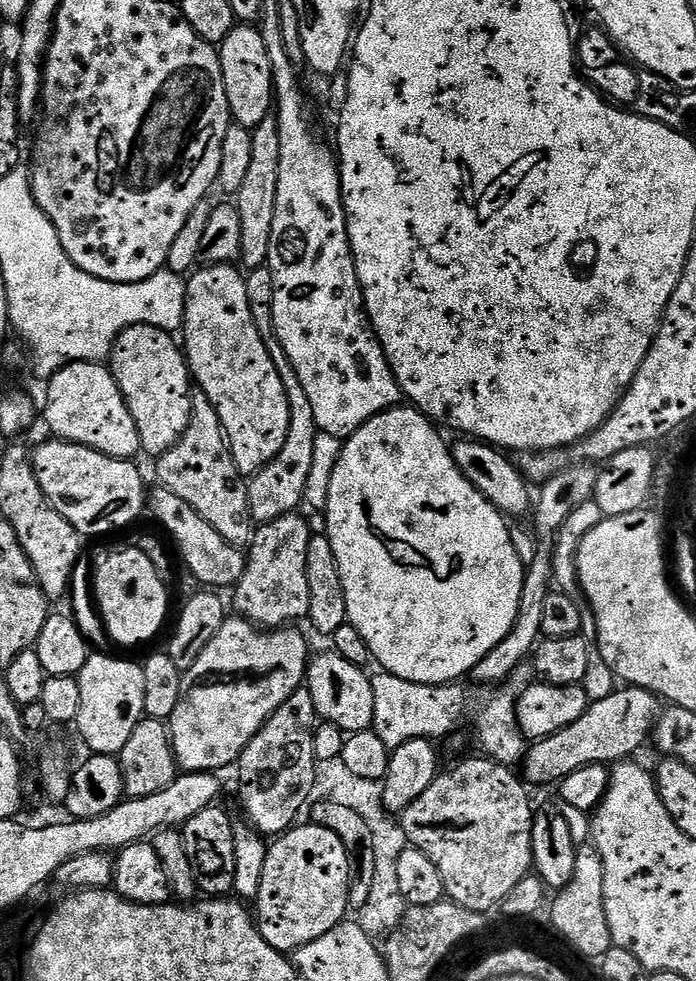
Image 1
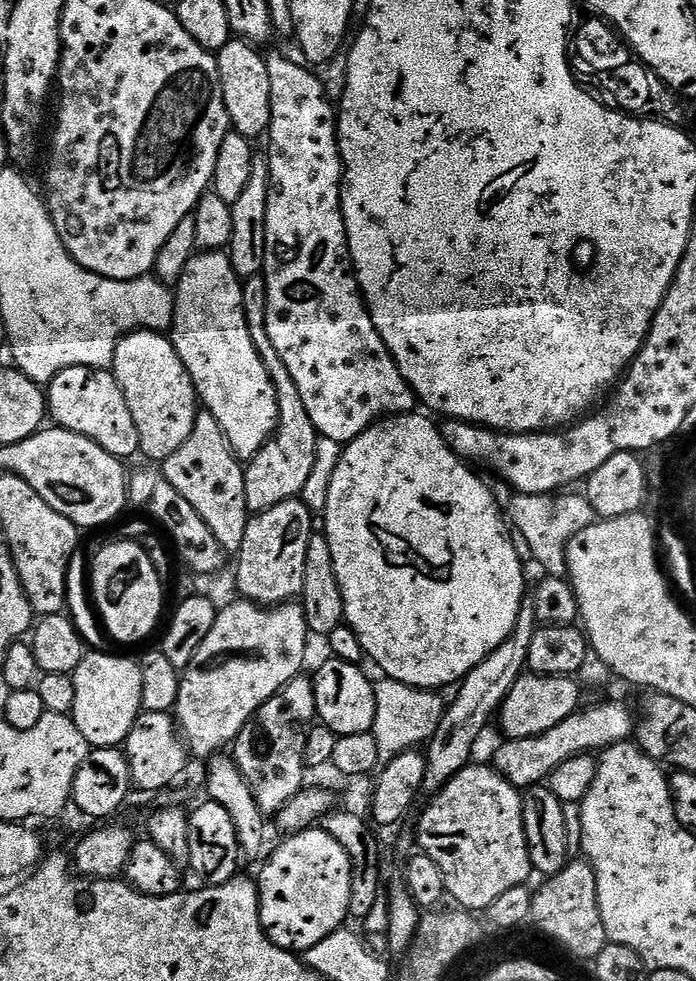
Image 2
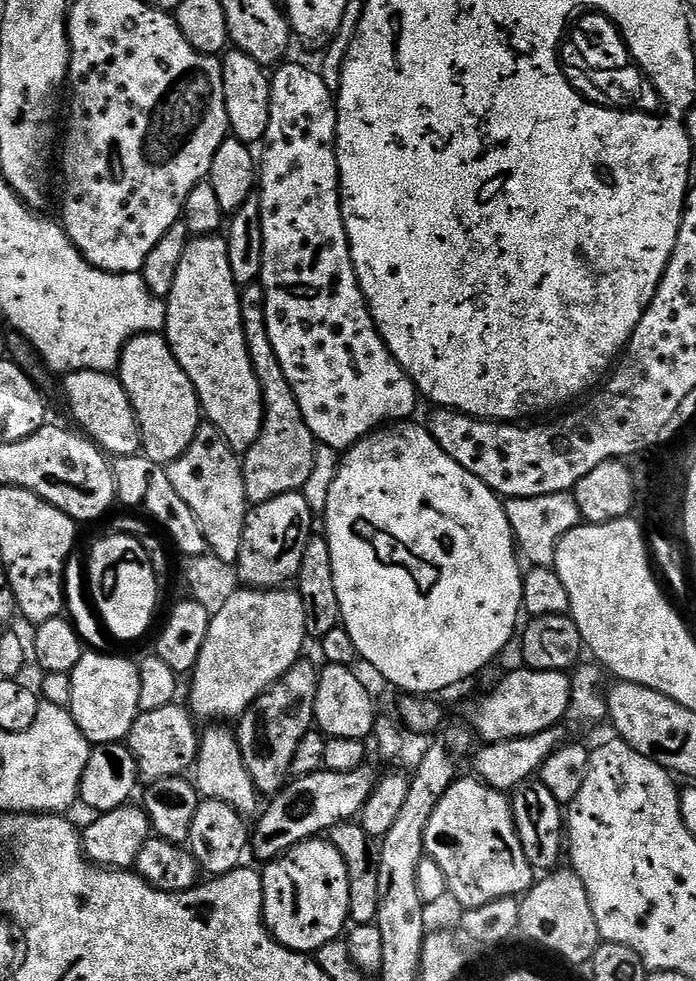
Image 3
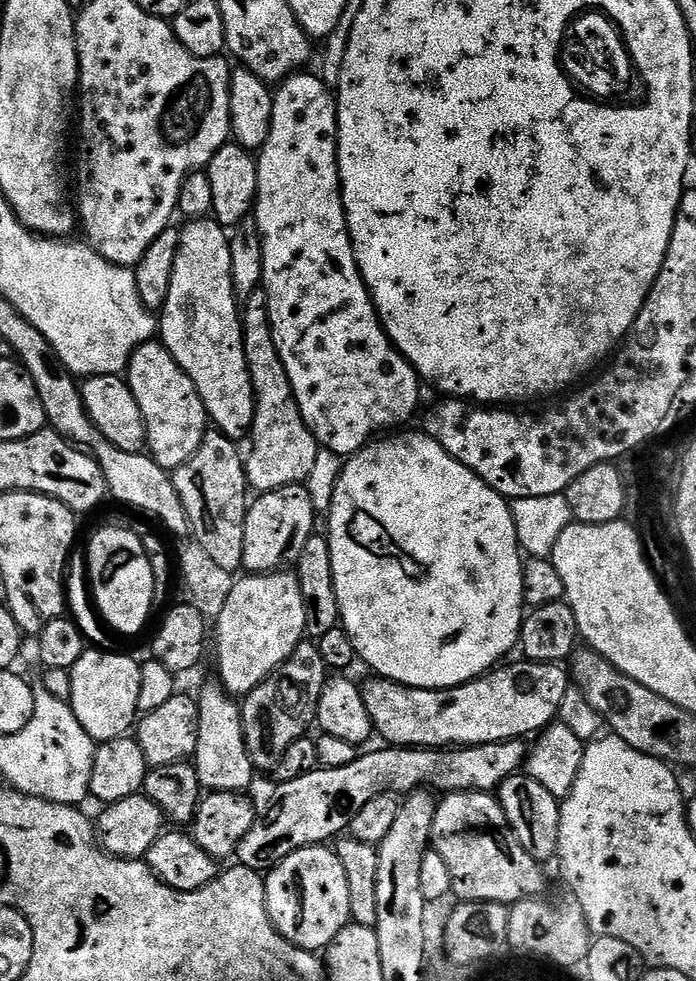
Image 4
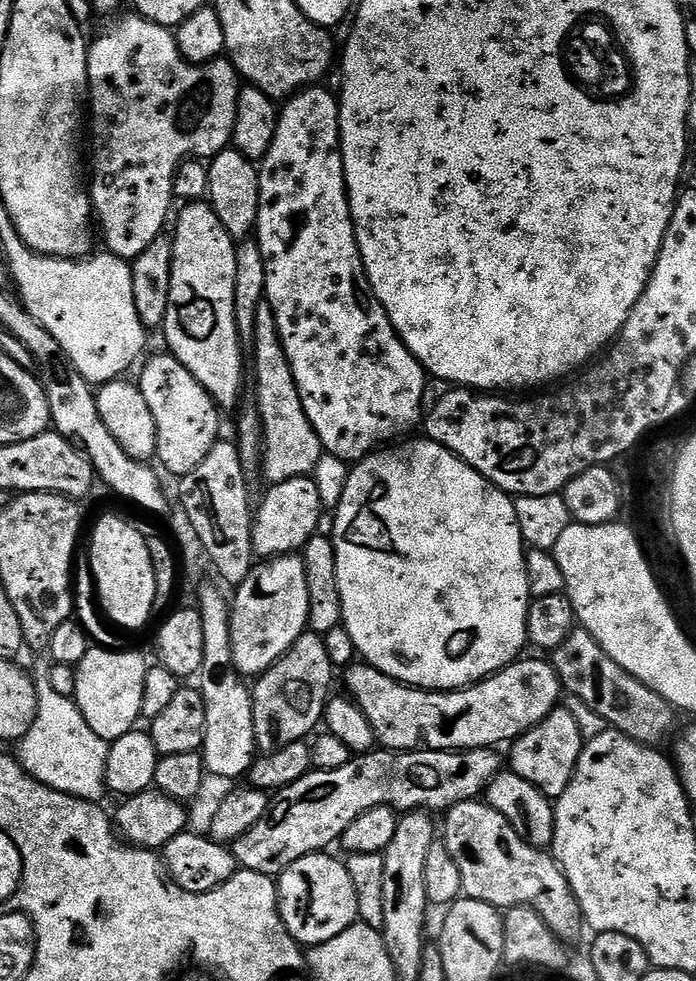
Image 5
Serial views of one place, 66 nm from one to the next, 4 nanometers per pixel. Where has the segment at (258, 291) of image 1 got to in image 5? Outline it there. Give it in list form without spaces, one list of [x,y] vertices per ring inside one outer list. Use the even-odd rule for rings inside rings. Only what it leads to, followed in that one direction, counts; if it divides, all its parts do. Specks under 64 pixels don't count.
[[[261,306],[256,311],[256,321],[250,333],[252,356],[250,352],[250,372],[256,375],[256,401],[254,407],[260,413],[260,425],[264,431],[262,459],[259,471],[264,471],[269,485],[281,484],[290,478],[311,477],[321,456],[325,455],[310,418],[302,406],[298,386],[290,370],[288,359],[284,357],[284,348],[280,344],[280,335],[276,330],[276,319],[272,309]]]

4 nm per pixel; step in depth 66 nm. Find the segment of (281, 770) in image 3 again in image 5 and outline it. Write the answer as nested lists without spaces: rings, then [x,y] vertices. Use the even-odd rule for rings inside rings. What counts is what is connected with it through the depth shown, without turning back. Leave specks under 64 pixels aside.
[[[311,630],[303,632],[298,642],[294,642],[294,646],[286,650],[284,657],[261,674],[251,685],[254,738],[256,747],[261,753],[273,753],[296,741],[307,741],[317,731],[315,728],[321,727],[324,707],[330,699],[328,687],[332,684],[332,675],[334,675],[334,669],[330,658],[326,655],[324,637]]]

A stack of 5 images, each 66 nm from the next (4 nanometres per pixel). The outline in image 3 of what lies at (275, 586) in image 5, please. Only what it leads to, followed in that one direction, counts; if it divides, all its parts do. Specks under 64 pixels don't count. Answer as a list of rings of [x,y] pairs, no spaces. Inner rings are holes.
[[[244,586],[232,593],[226,606],[211,618],[206,642],[190,673],[192,693],[187,703],[192,715],[201,721],[235,721],[301,659],[303,652],[300,651],[308,636],[306,610],[299,591]]]

